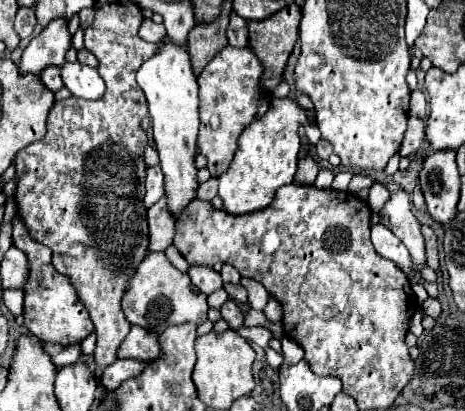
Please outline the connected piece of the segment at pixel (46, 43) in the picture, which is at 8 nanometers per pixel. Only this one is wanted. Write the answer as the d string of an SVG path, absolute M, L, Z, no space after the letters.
M53 20L39 36L35 36L23 50L19 72L39 74L47 66L61 66L65 62L65 52L71 48L71 36L67 32L67 22Z

